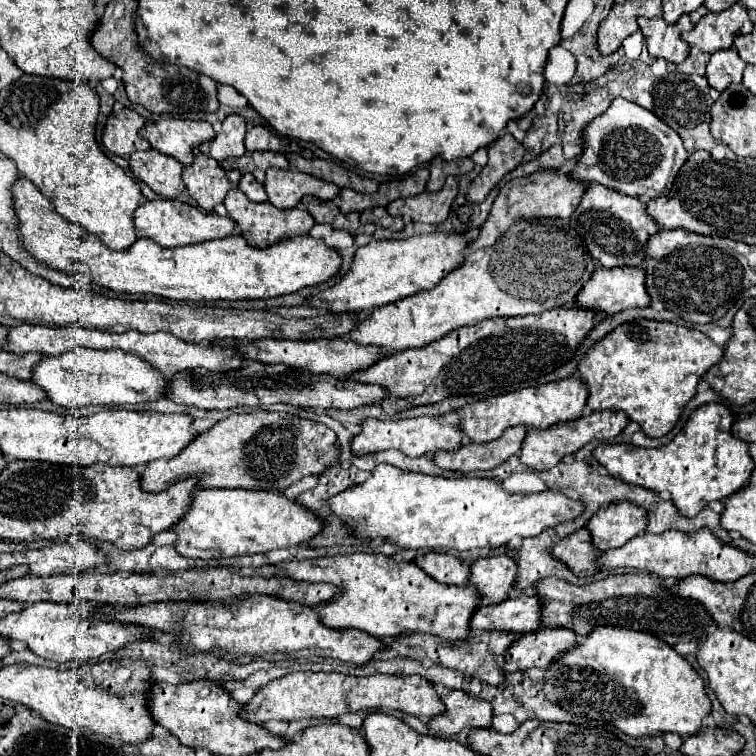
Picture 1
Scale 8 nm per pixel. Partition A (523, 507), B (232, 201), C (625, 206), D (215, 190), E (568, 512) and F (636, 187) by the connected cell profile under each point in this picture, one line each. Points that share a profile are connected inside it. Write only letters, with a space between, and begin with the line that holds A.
A E
B
C
D
F

